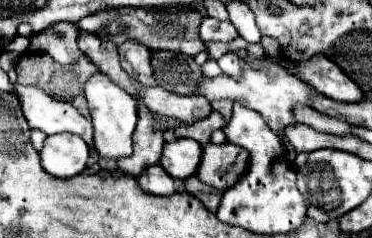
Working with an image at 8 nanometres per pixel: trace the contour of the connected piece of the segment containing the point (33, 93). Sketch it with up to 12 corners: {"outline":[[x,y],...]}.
{"outline":[[17,85],[25,119],[47,135],[69,131],[93,145],[93,125],[39,87]]}

